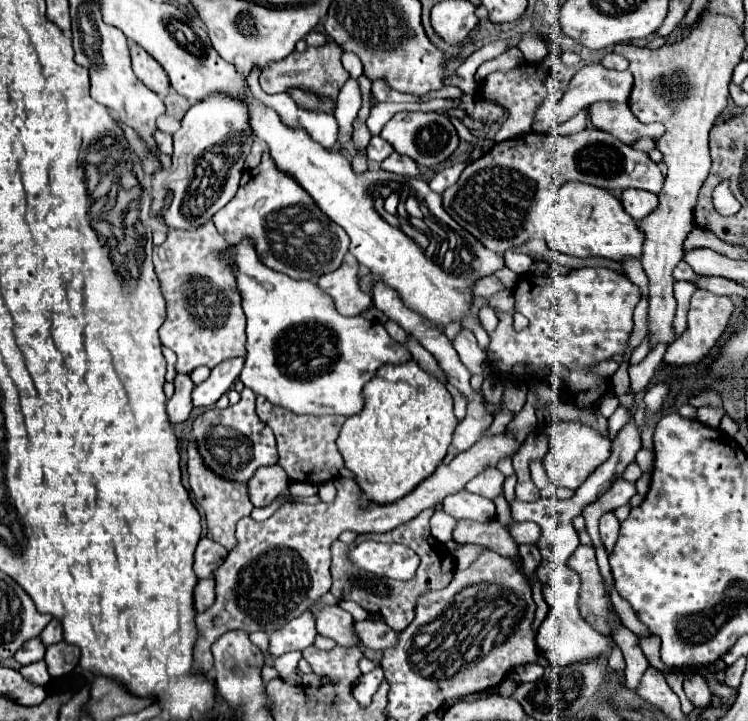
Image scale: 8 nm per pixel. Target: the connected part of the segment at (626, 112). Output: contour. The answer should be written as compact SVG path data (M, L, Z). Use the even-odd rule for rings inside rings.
M605 101L593 103L589 107L589 117L597 129L615 135L627 145L637 137L647 135L651 139L657 139L659 135L665 133L665 127L661 123L653 123L653 125L639 123L637 117L633 117L633 111L629 109L627 103L621 103L621 105L605 103Z

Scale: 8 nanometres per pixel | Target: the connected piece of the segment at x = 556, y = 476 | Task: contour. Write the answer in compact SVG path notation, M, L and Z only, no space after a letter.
M555 421L549 425L549 451L543 459L549 481L557 487L577 489L603 461L607 461L611 441L599 435L595 429L579 421Z

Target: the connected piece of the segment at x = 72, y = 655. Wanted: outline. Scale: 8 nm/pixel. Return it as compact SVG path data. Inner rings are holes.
M61 641L57 645L49 645L45 653L45 663L51 677L63 677L75 669L79 661L79 649Z

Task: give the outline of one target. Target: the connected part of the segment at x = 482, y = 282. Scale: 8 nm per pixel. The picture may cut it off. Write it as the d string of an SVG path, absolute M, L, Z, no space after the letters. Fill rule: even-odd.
M491 275L491 277L483 277L483 279L479 279L477 281L477 285L473 287L473 295L477 295L477 297L485 297L485 299L489 299L489 297L493 297L495 293L499 293L499 291L513 291L511 287L505 287L503 285L503 281L501 279L497 279L495 275Z

